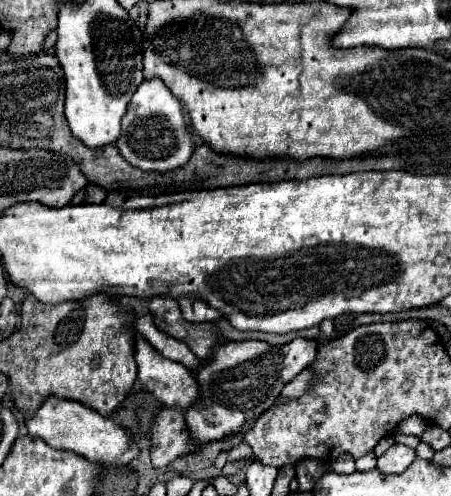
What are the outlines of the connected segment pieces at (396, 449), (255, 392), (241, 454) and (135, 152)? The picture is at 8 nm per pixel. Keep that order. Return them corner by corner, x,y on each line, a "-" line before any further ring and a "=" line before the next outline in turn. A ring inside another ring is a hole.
395,443
377,459
377,469
383,473
403,473
415,461
415,457
415,449
=
293,339
287,345
269,345
265,341
229,341
213,359
201,361
201,367
195,373
201,383
203,405
193,407
185,413
187,431
193,445
201,447
209,441
229,437
241,429
247,419
253,419
267,411
273,401
279,397
281,389
295,379
305,367
315,361
317,343
313,339
-
227,403
235,403
227,405
=
241,441
235,449
231,449
231,453
229,453
229,461
237,461
237,459
249,459
253,455
253,451
251,451
251,447
245,443
245,441
=
143,79
143,83
133,93
129,107
121,121
121,137
115,147
127,163
141,171
167,173
183,167
193,155
193,139
183,121
179,99
165,87
161,79

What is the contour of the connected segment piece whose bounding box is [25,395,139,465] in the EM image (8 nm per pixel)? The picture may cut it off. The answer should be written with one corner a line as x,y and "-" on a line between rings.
49,395
41,407
25,419
27,433
33,437
41,437
51,447
57,449
69,449
75,451
81,457
87,457
91,461
103,461
103,463
129,463
139,453
139,443
129,437
115,421
97,415
97,411
89,409
87,405
71,399
59,399
55,395

